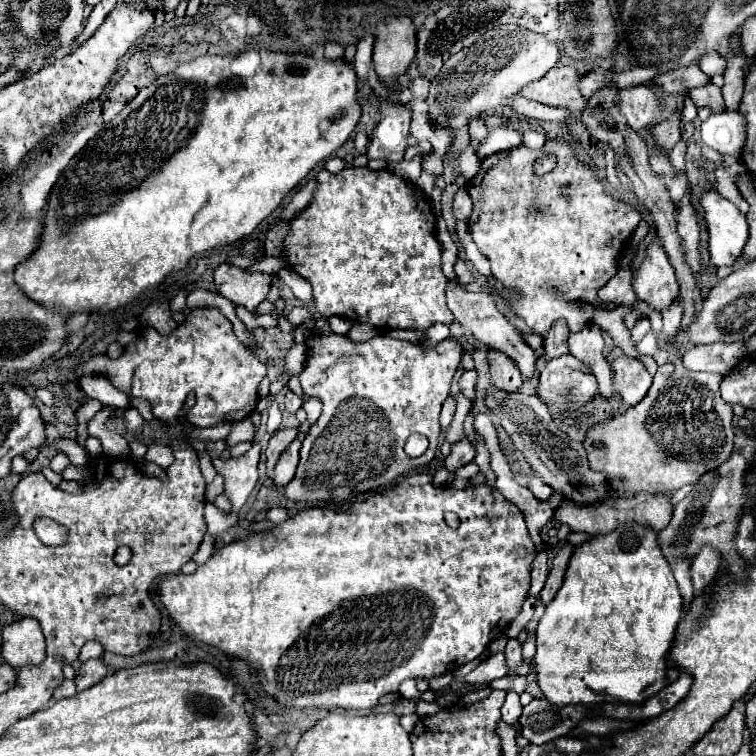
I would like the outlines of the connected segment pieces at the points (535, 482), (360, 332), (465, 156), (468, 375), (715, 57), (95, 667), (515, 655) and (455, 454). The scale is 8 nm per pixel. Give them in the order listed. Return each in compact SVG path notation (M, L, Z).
M537 475L531 477L531 487L529 487L529 489L533 491L533 495L535 495L539 501L547 501L547 499L551 497L551 493L553 493L553 489L549 489Z
M357 323L357 325L353 325L353 327L351 327L349 337L351 337L351 341L361 343L361 341L369 341L369 339L373 339L375 335L379 335L380 333L380 329L373 327L373 325L367 325L367 323Z
M465 149L465 151L459 151L457 153L457 163L459 163L459 173L465 179L471 179L479 171L481 159L473 153L473 149Z
M465 371L463 377L459 379L459 385L461 385L461 391L467 399L475 401L475 383L477 383L477 371Z
M709 51L709 53L705 53L705 57L699 61L699 69L701 69L705 75L709 75L709 77L713 77L713 75L723 75L725 69L727 69L727 57L721 55L719 51Z
M89 659L87 663L83 663L77 671L75 683L77 683L77 691L89 689L91 685L99 683L103 677L107 675L107 667L103 663L103 659Z
M509 639L508 641L513 641L513 643L507 644L504 653L507 665L509 665L510 669L514 669L521 664L522 647L517 639Z
M461 439L461 441L457 441L457 443L451 445L451 455L445 459L445 467L451 469L451 471L455 471L461 465L471 463L473 457L475 457L475 453L477 451L475 451L473 443L469 439Z

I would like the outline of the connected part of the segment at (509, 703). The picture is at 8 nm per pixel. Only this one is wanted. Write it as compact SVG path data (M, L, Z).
M509 691L509 693L507 693L507 699L505 699L503 707L501 707L501 715L503 715L501 719L503 719L507 725L515 725L515 723L519 721L521 713L523 713L523 705L521 705L521 701L519 701L519 695L513 693L513 691Z

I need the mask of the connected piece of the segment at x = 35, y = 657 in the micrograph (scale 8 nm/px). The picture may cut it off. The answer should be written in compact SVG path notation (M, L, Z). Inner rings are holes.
M21 617L3 629L1 653L13 667L37 665L45 659L45 641L39 621L33 617Z

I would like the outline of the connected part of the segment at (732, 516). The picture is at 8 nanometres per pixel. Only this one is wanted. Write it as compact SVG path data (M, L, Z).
M733 451L733 457L729 457L729 461L725 461L725 465L721 465L721 469L707 473L705 477L701 477L699 483L695 483L695 487L687 495L687 499L683 503L675 505L675 513L673 513L673 519L667 525L667 529L657 533L659 547L663 551L663 557L669 561L669 565L673 569L685 609L689 609L689 605L697 597L693 591L689 569L691 569L691 559L699 553L699 549L703 545L711 545L711 547L719 549L723 555L727 555L728 565L736 579L740 581L747 579L745 561L737 555L735 541L733 541L733 537L737 533L735 531L737 523L743 515L743 507L749 503L749 487L745 485L745 475L747 475L747 461L739 451Z

